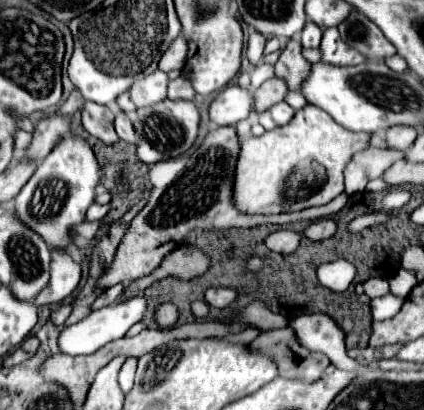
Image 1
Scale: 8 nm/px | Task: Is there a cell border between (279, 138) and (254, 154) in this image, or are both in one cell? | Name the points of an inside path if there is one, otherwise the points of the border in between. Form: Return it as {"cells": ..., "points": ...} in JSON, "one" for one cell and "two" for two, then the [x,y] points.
{"cells":"one","points":[[271,155]]}

